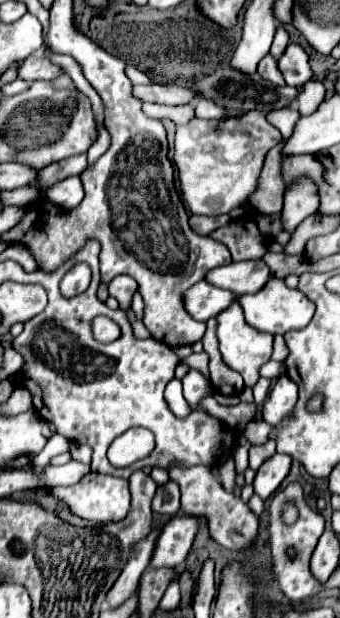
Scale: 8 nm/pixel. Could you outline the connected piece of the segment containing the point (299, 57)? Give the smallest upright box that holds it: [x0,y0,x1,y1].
[279,43,311,87]

